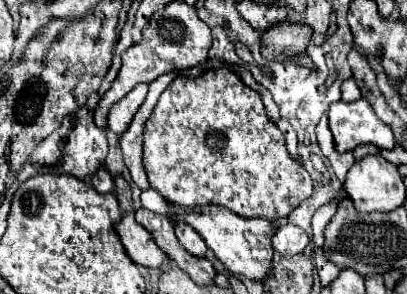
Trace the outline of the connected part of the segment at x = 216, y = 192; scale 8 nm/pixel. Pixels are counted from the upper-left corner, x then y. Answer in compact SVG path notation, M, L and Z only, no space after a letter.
M216 68L216 70L208 70L204 72L202 76L198 78L174 78L172 84L162 92L154 112L150 114L150 118L146 120L144 124L144 168L148 172L148 180L150 180L150 186L154 190L158 190L166 202L170 204L178 204L178 206L184 206L184 208L190 208L190 210L198 210L202 206L222 206L222 208L230 208L234 214L242 216L242 218L266 218L266 220L280 220L280 218L286 218L294 206L302 204L302 200L310 198L312 194L312 178L310 174L296 162L288 156L286 152L286 146L284 146L284 134L278 130L278 126L266 116L266 108L262 104L262 96L248 88L240 76L236 76L230 68Z

